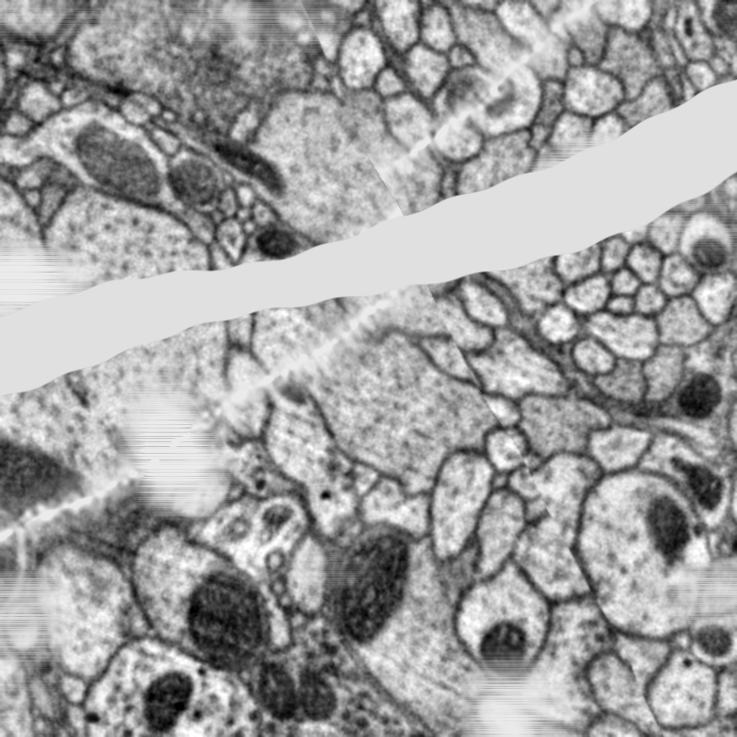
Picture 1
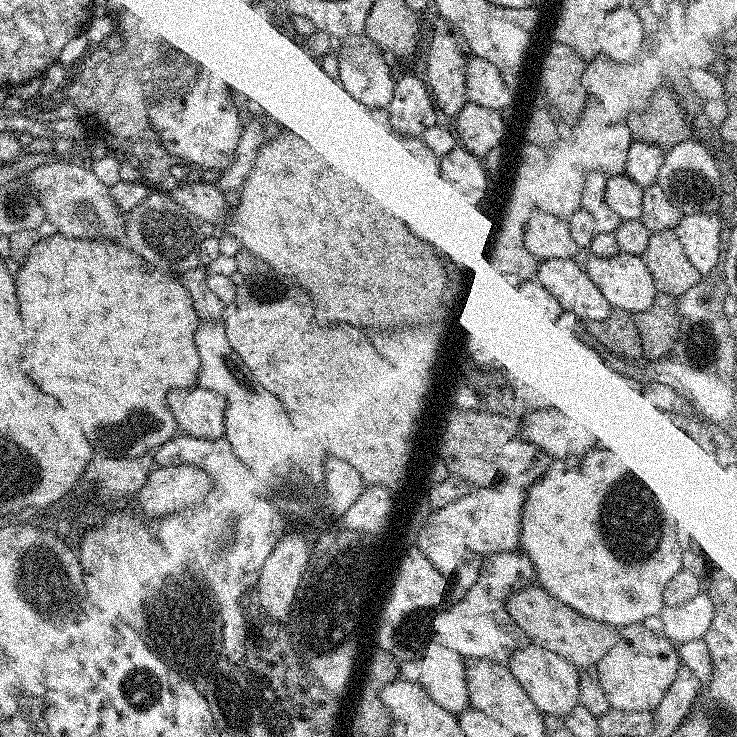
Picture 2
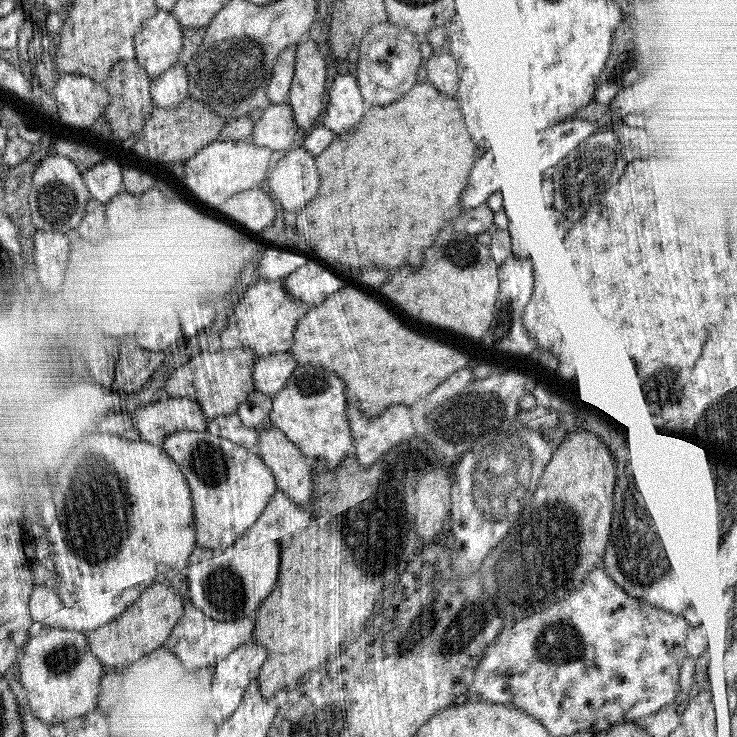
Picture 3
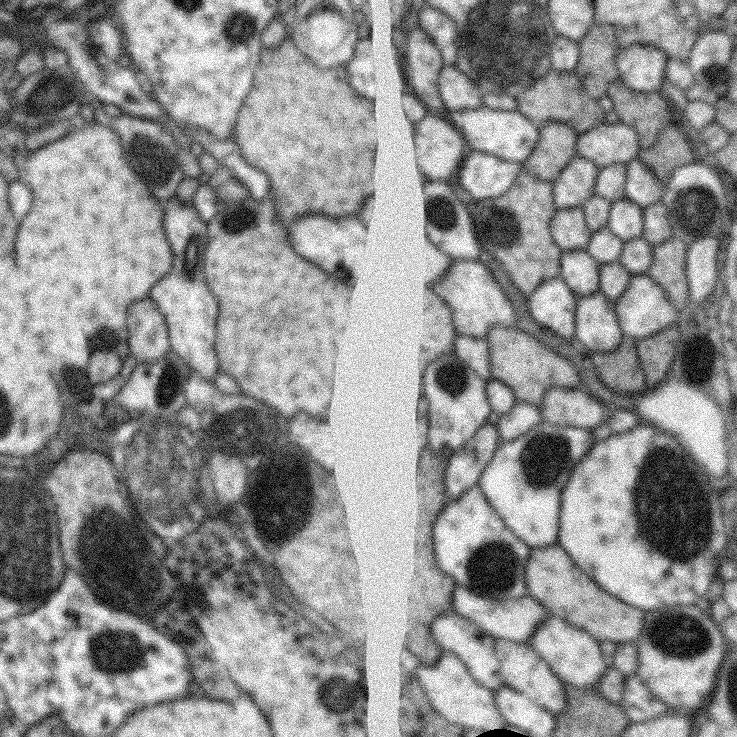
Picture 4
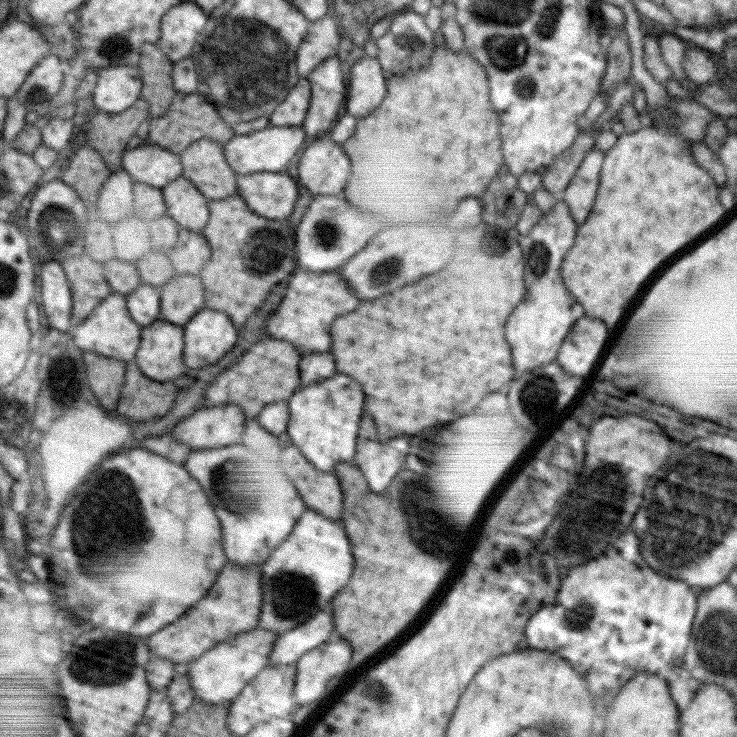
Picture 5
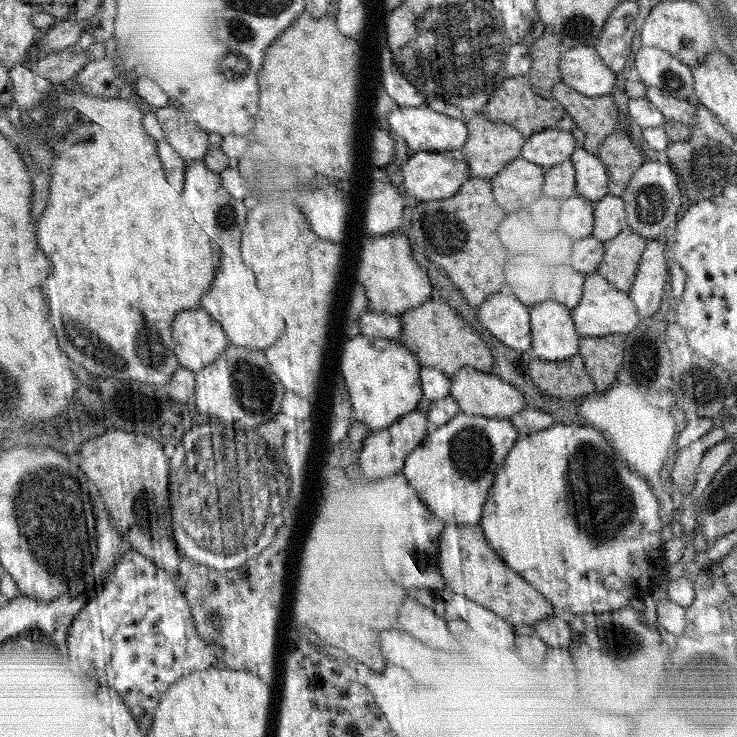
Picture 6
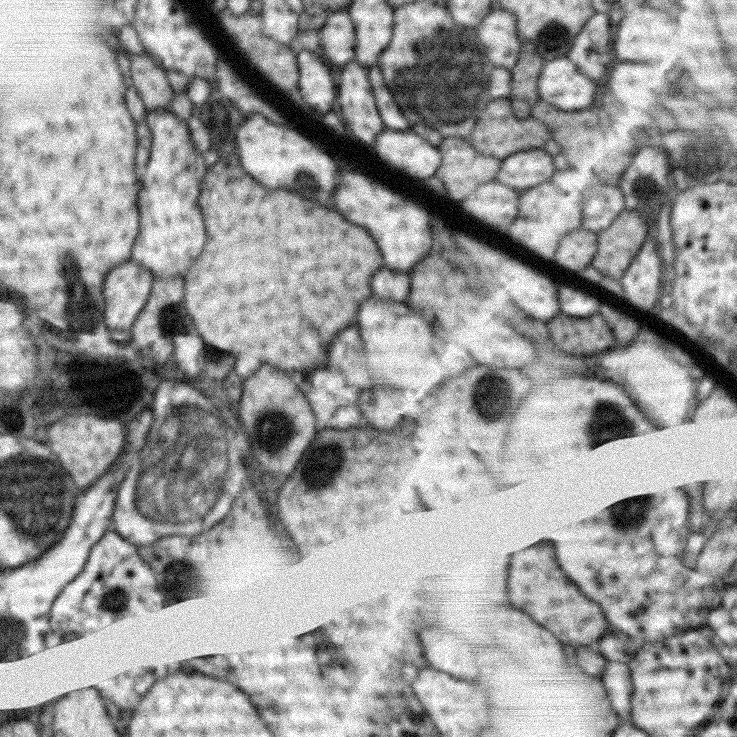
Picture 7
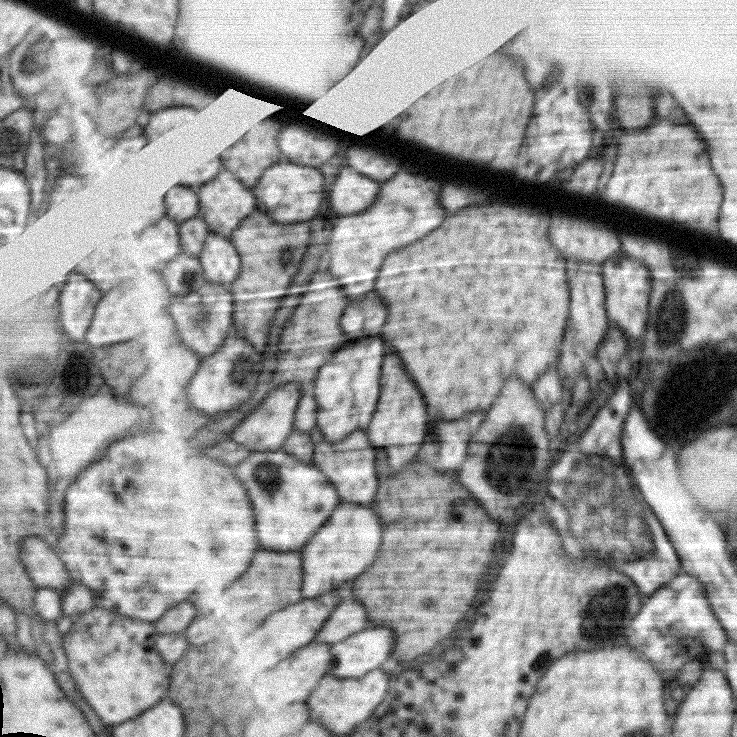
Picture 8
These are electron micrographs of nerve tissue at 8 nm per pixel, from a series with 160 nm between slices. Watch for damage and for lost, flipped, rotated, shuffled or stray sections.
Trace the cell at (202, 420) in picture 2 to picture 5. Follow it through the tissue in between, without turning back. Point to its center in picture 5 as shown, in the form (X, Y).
(581, 353)

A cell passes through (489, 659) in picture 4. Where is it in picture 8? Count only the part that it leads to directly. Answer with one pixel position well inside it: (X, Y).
(363, 651)

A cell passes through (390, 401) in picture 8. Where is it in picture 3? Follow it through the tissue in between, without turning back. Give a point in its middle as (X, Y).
(372, 438)

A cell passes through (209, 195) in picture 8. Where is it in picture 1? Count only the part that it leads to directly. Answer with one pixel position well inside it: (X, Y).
(570, 136)

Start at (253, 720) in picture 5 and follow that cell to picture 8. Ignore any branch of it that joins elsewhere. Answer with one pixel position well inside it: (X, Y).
(294, 678)

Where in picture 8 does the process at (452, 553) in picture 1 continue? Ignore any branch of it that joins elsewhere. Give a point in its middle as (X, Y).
(346, 391)

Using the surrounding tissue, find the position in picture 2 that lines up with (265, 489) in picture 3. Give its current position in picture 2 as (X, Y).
(416, 539)

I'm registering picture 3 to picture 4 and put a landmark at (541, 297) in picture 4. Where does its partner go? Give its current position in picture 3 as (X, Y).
(210, 302)

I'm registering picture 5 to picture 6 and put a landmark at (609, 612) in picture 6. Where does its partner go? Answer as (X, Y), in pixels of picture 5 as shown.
(114, 637)

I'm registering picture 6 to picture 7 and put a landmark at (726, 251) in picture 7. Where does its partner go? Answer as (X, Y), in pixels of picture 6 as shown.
(731, 267)

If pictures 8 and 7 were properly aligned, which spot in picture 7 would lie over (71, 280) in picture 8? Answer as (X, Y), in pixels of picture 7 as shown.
(649, 260)

